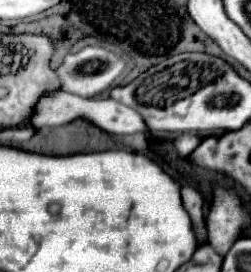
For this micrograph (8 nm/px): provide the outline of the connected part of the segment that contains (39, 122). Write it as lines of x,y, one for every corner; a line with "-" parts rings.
53,92
49,96
43,96
41,102
37,104
35,108
35,116
31,120
31,124
35,128
41,128
41,126
61,126
61,124
67,124
75,118
87,118
91,120
93,124
97,124
99,128
103,128
105,132
109,134
137,134
137,132
149,132
147,124
143,122
141,116
137,116
137,112
113,98
81,98
81,96
73,96
69,92

